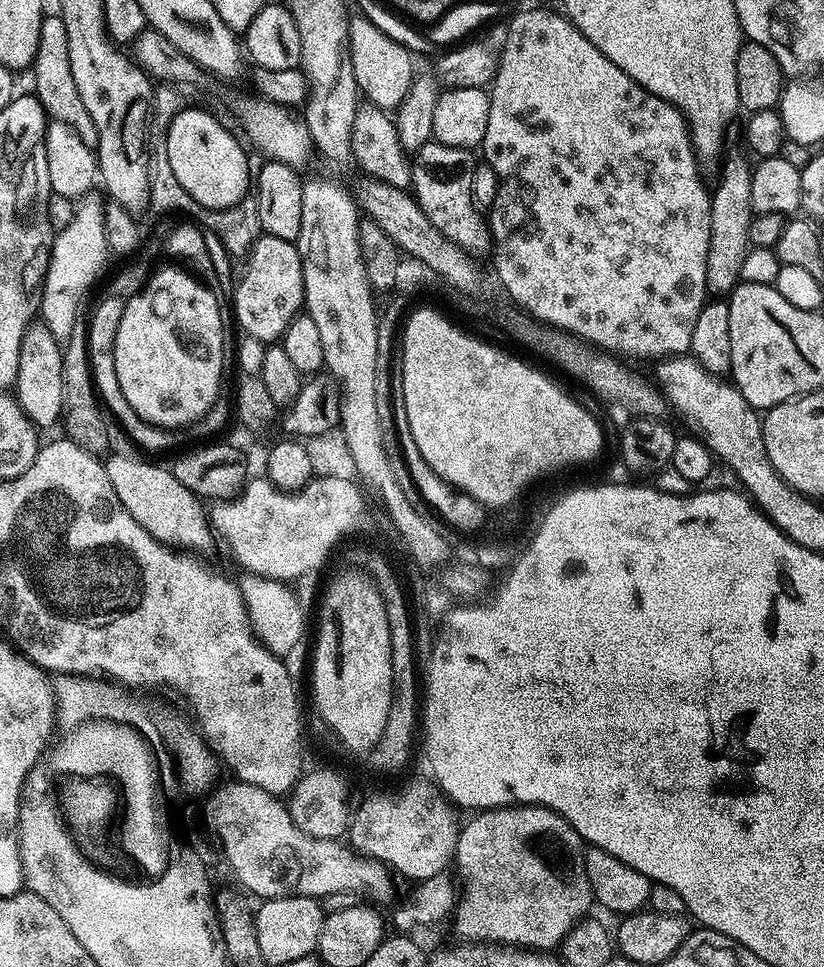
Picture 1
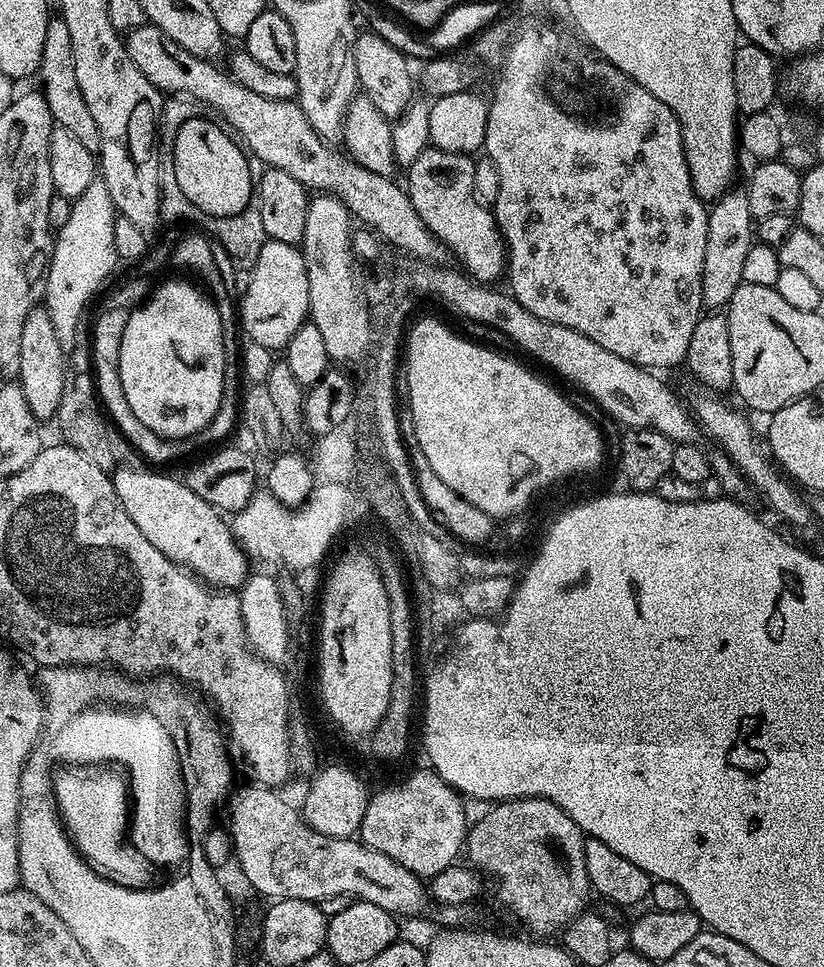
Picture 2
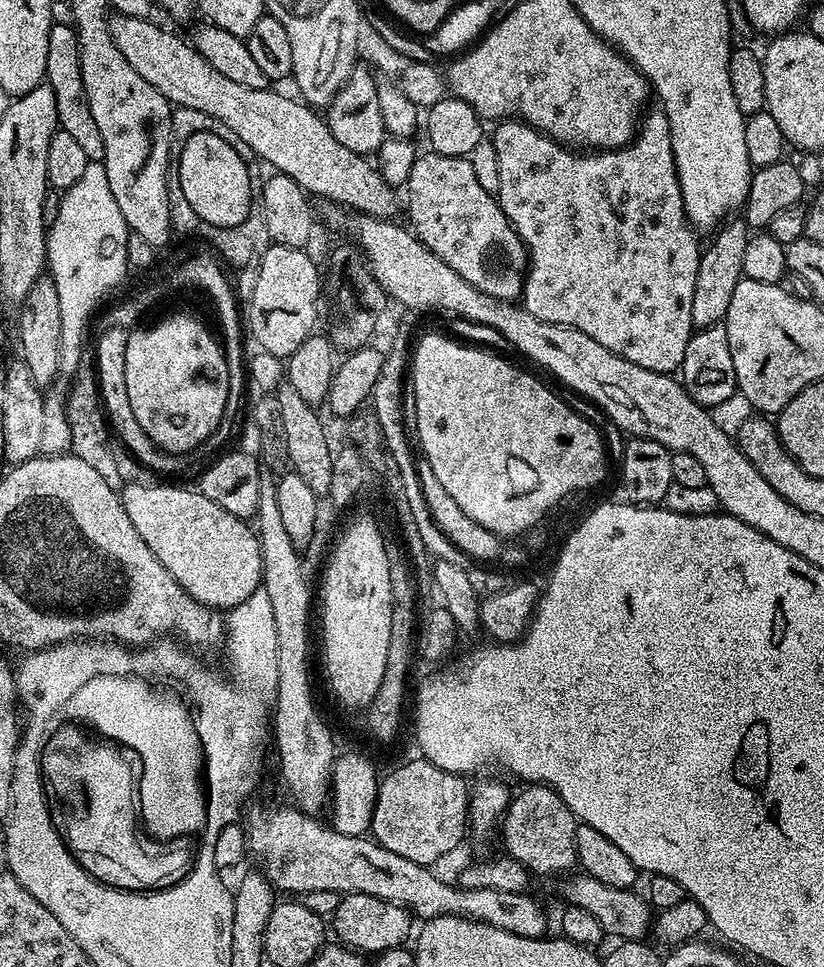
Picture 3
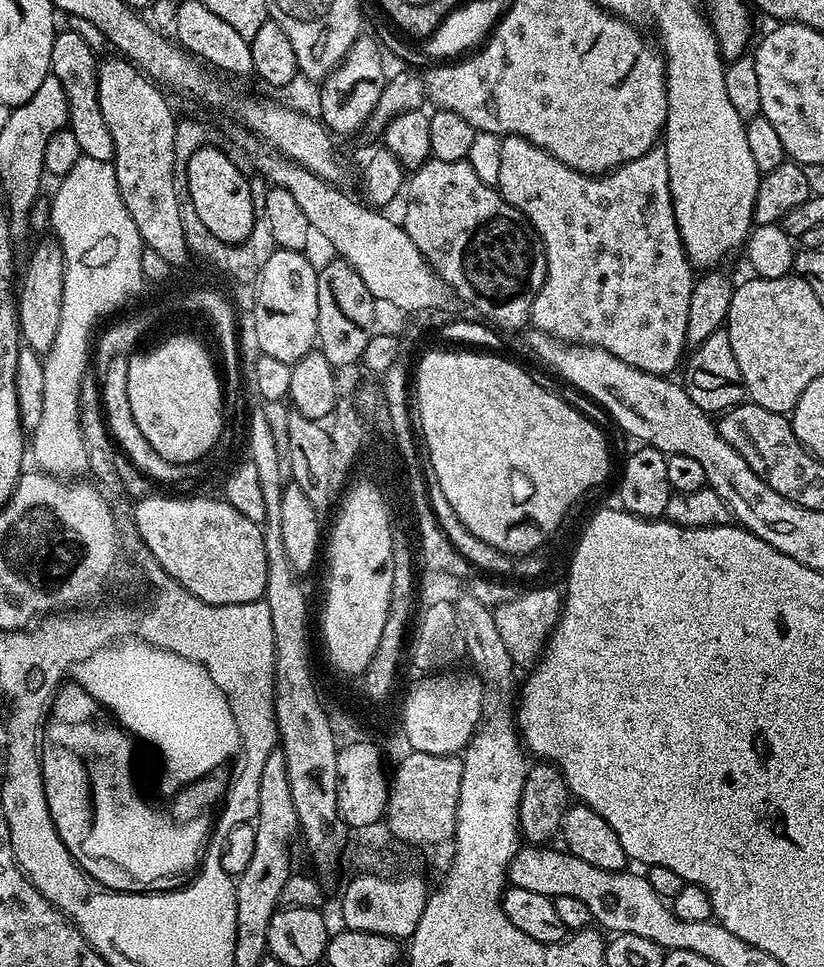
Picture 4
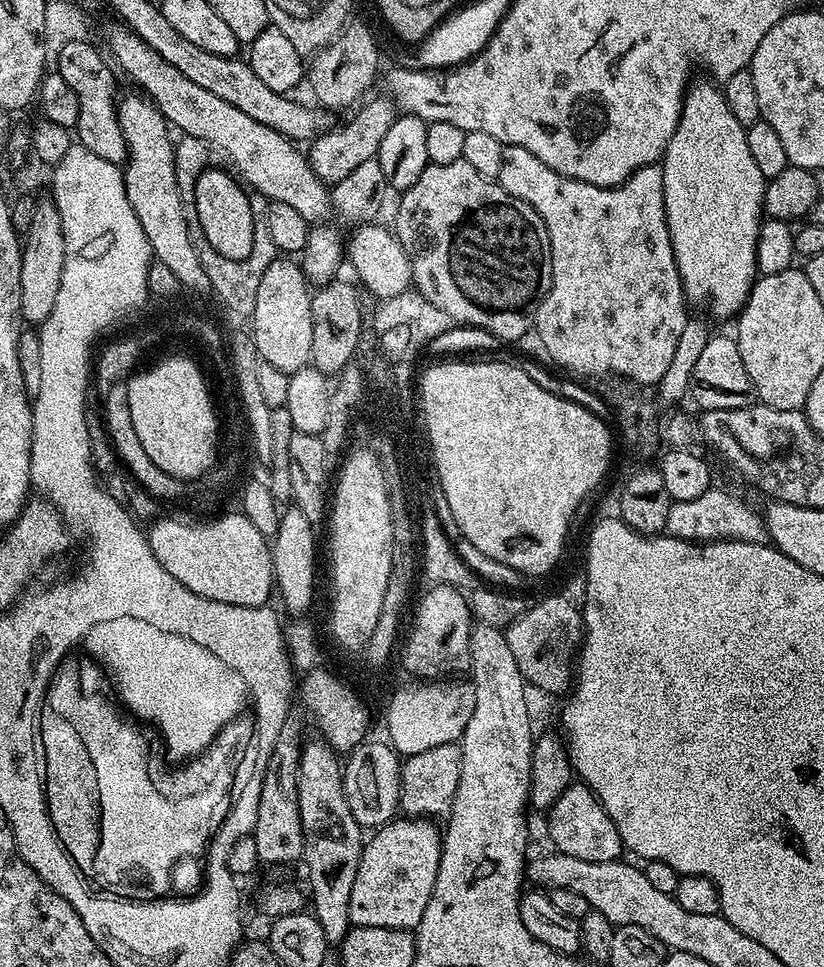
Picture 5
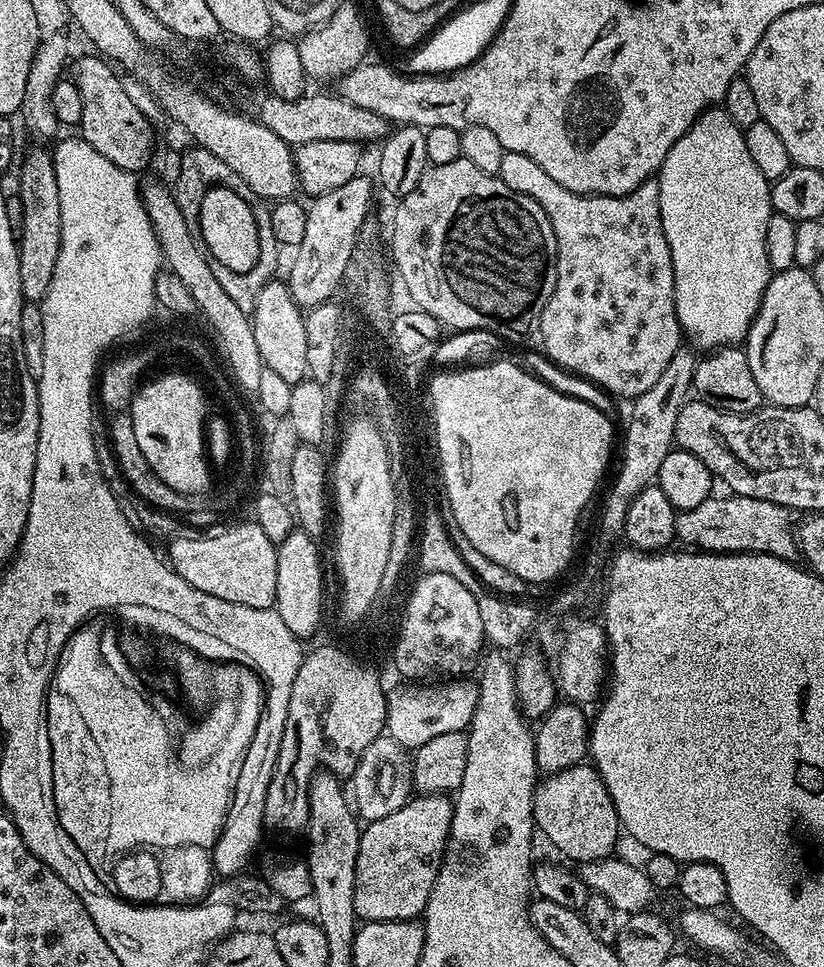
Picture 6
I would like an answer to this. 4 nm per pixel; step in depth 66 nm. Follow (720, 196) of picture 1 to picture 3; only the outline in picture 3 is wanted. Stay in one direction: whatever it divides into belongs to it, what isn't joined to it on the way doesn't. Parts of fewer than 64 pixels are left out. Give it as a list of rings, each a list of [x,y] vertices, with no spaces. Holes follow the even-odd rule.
[[[732,218],[715,229],[713,236],[716,237],[701,251],[698,278],[694,278],[694,303],[690,309],[693,329],[723,324],[726,310],[730,310],[730,298],[738,282],[744,279],[742,257],[746,254],[749,235],[750,229],[743,219]]]

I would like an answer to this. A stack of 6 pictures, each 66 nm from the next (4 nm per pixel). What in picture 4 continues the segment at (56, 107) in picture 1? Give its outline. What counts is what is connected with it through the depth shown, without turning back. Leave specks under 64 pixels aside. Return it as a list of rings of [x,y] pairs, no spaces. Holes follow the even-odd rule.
[[[57,31],[54,38],[54,50],[50,50],[52,63],[51,75],[62,82],[62,90],[66,90],[68,103],[68,127],[71,128],[74,138],[78,138],[81,153],[90,158],[111,161],[112,139],[110,130],[98,106],[98,86],[96,85],[96,67],[98,56],[92,53],[88,40],[76,32]]]

